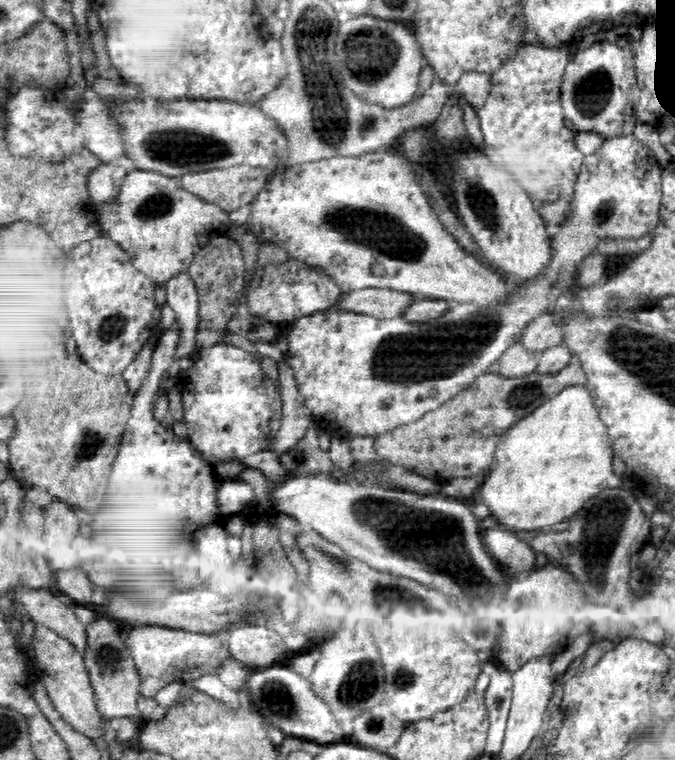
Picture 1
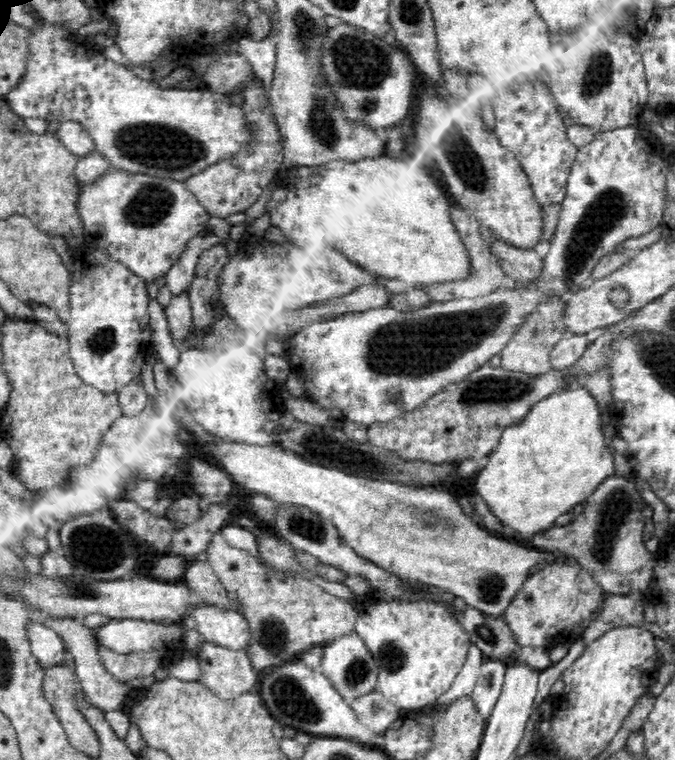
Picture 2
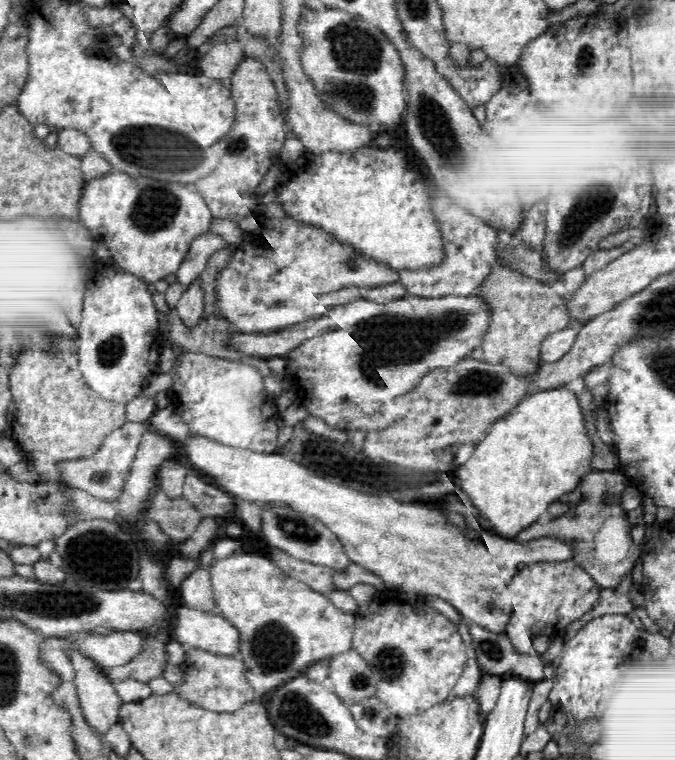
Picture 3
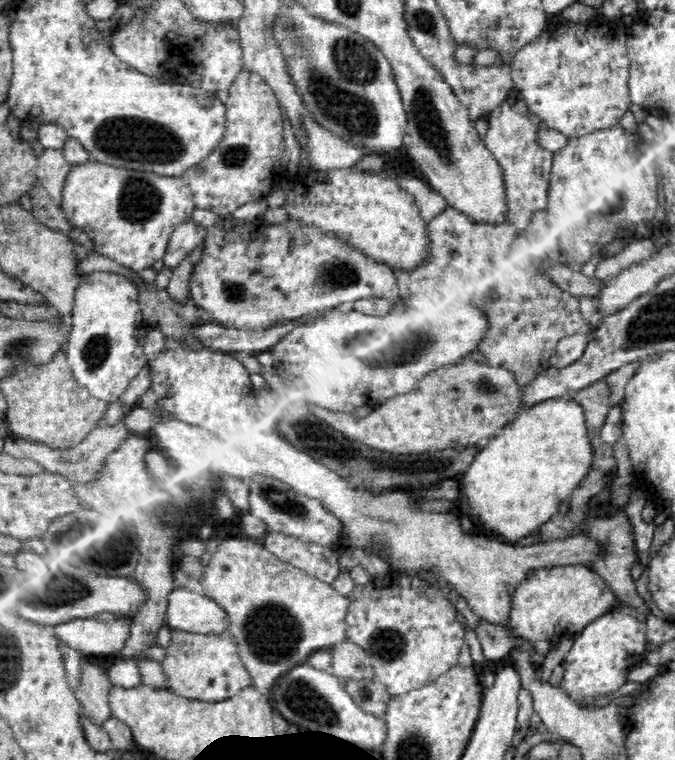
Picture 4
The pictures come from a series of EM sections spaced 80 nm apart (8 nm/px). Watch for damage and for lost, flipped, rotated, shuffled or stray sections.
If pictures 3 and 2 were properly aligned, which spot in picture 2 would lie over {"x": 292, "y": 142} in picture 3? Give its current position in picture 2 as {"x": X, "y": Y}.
{"x": 293, "y": 155}

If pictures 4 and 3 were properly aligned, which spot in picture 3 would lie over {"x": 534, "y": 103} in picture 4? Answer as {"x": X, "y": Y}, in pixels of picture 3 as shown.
{"x": 533, "y": 90}

